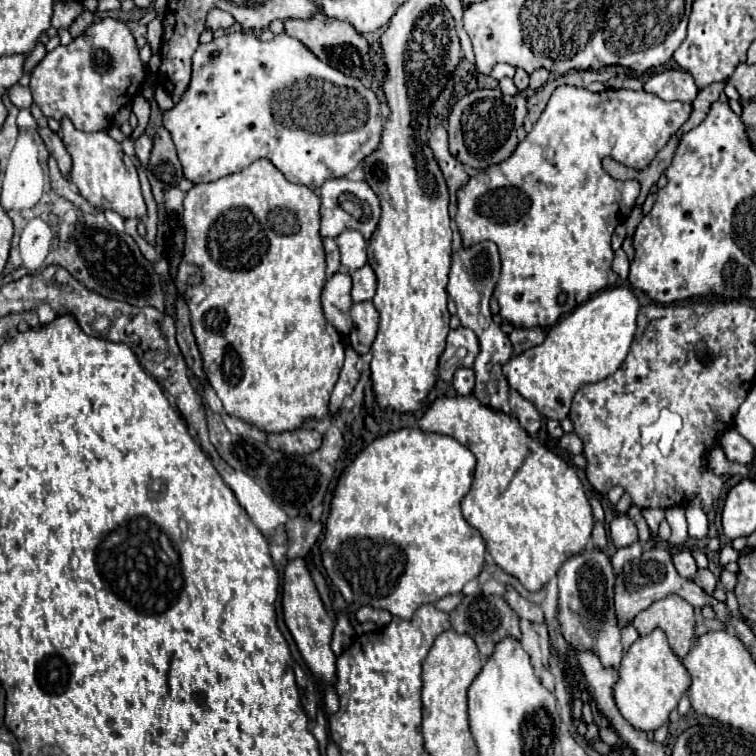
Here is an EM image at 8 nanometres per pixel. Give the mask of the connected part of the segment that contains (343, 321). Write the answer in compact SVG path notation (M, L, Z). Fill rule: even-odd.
M345 270L335 272L325 288L323 288L323 312L327 316L327 320L341 332L341 334L349 334L351 330L351 318L349 318L349 308L353 304L351 300L351 276Z

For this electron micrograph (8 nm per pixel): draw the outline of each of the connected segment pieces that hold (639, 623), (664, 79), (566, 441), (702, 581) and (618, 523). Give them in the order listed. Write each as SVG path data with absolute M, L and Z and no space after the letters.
M667 596L663 600L653 602L649 608L641 610L635 616L633 626L637 628L639 636L647 636L655 628L661 628L669 640L671 650L679 658L683 658L693 642L693 606L679 596Z
M665 70L661 74L655 74L645 82L645 90L657 94L663 100L681 102L693 102L699 92L693 76L685 70Z
M567 432L567 434L563 434L563 438L561 438L559 442L561 442L561 446L563 446L565 450L569 450L571 454L579 454L579 452L583 450L583 444L581 444L581 438L577 436L577 432Z
M697 568L695 582L697 582L697 584L703 588L703 590L707 590L709 594L713 594L713 590L715 590L715 584L717 584L717 578L713 576L713 572L711 572L709 568Z
M619 514L611 520L609 534L611 534L611 540L613 540L615 548L629 546L631 542L637 540L637 526L627 514Z

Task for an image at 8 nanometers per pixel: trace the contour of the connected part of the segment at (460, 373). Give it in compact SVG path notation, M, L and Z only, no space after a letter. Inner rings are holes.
M459 368L453 376L453 386L457 390L457 394L467 396L473 392L473 384L475 384L475 376L471 368Z

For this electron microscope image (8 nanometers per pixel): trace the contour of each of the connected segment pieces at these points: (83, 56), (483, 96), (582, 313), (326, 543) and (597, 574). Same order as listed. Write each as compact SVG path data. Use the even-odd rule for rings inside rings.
M103 18L93 22L85 36L77 36L67 46L57 46L55 50L47 52L47 56L41 60L41 64L31 72L31 94L33 102L41 108L45 116L51 116L55 120L61 120L63 116L71 118L75 128L83 132L95 132L95 130L107 130L113 122L113 116L133 102L133 96L143 88L145 82L145 68L139 60L139 50L135 46L135 38L131 36L129 28L121 20Z
M499 88L475 90L459 98L449 114L449 152L465 166L481 172L509 158L519 144L519 130L527 116L525 96L505 96Z
M607 288L577 306L549 328L543 344L533 346L503 364L505 378L513 390L531 400L545 418L563 422L575 392L591 382L611 376L629 352L635 334L639 300L631 288Z
M401 428L395 432L387 432L379 438L375 438L375 442L371 442L365 450L361 450L355 460L341 472L337 486L333 490L333 498L331 498L331 512L325 524L325 536L319 544L321 548L321 562L323 568L327 572L327 576L331 578L333 586L343 594L343 598L349 604L357 604L357 606L371 606L371 608L383 608L387 612L391 612L393 616L405 618L409 620L413 616L413 612L423 606L423 604L435 604L439 598L447 596L447 594L459 594L461 588L479 576L483 564L485 564L485 544L481 540L481 534L469 526L465 522L465 518L461 516L461 498L469 492L471 482L473 482L473 468L475 468L475 456L469 452L469 448L465 448L463 444L459 444L455 438L451 436L437 436L437 434L425 434L419 428Z
M593 546L591 550L577 556L569 556L565 564L557 572L559 578L559 622L563 636L575 648L589 648L593 650L603 666L619 666L623 658L621 650L621 632L615 624L615 608L613 608L613 584L615 572L611 566L609 556Z

